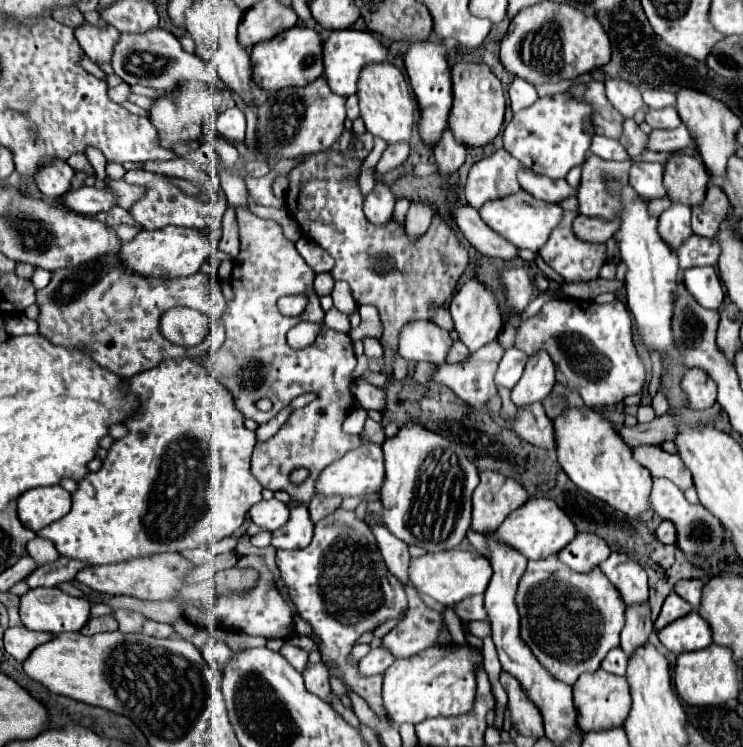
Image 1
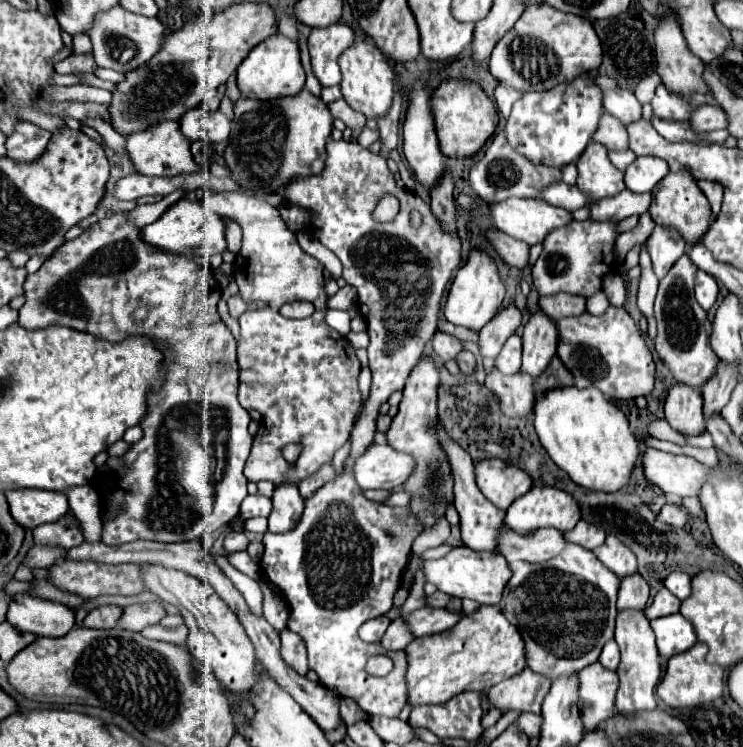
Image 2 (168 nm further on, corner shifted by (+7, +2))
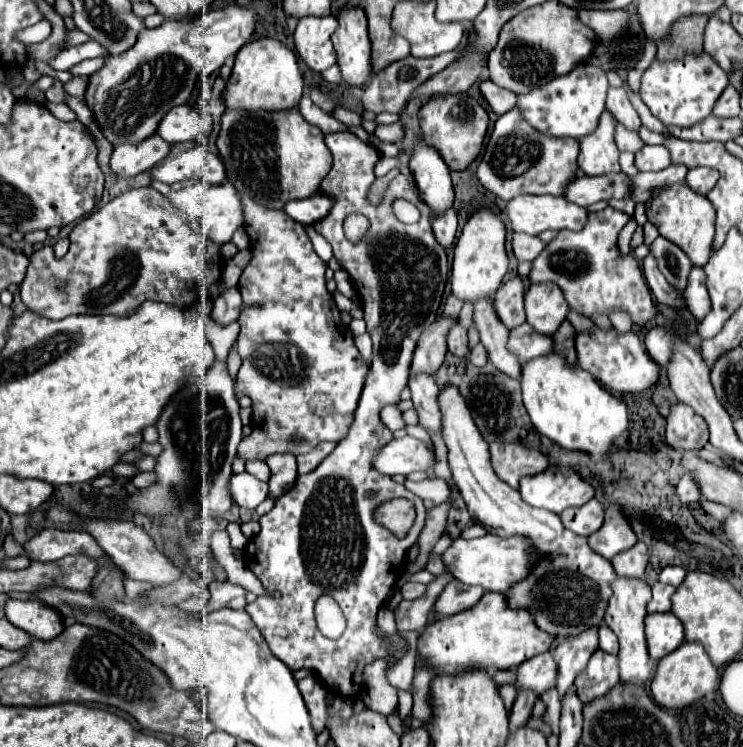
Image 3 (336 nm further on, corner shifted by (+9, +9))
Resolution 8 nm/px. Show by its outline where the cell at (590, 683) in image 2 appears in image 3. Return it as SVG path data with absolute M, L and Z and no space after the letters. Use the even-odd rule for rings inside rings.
M596 650L586 670L576 678L576 694L584 704L592 704L594 700L606 696L606 692L618 682L618 658Z

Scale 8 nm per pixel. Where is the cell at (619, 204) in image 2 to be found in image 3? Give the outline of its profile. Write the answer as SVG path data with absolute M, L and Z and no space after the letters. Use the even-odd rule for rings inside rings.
M668 166L660 172L642 172L638 176L632 176L630 184L630 198L634 202L648 202L648 198L662 186L684 182L686 178L686 166Z

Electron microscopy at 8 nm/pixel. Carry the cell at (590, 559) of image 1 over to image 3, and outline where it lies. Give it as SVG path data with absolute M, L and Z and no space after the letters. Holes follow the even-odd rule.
M590 500L586 502L584 506L580 508L570 508L566 512L560 514L562 518L562 524L572 530L574 534L580 534L580 536L590 536L594 534L602 522L604 522L604 508L598 500Z

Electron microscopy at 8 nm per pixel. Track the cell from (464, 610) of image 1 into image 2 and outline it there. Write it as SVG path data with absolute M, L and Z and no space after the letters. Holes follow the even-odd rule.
M436 591L434 595L426 595L426 605L428 607L446 607L448 601L450 601L450 595L440 593L440 591Z

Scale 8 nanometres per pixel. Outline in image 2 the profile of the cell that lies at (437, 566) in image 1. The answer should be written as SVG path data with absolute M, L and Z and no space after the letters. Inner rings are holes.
M462 545L462 547L452 549L446 557L442 557L438 561L426 561L424 575L426 575L426 581L434 583L438 587L438 591L442 591L442 593L456 595L460 599L468 597L480 605L498 605L500 597L502 597L502 589L510 581L512 571L510 571L502 553L498 553L498 551L472 551L472 549Z

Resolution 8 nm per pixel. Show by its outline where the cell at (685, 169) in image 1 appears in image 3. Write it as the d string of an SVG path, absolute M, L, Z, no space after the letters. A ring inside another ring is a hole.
M678 182L670 184L666 188L660 188L654 196L652 202L646 206L646 216L648 220L658 228L658 232L680 246L686 256L694 262L694 266L704 266L706 260L712 254L712 240L714 240L714 220L716 212L710 200L702 194L696 194L688 184Z

